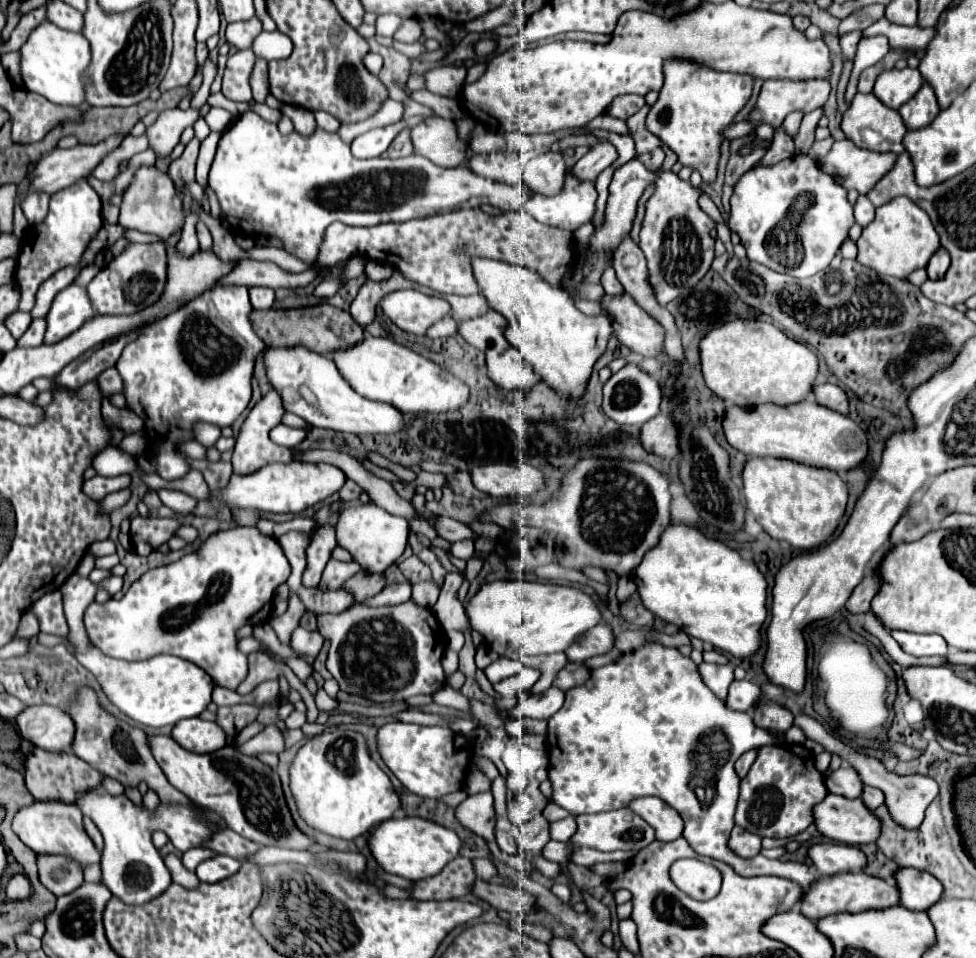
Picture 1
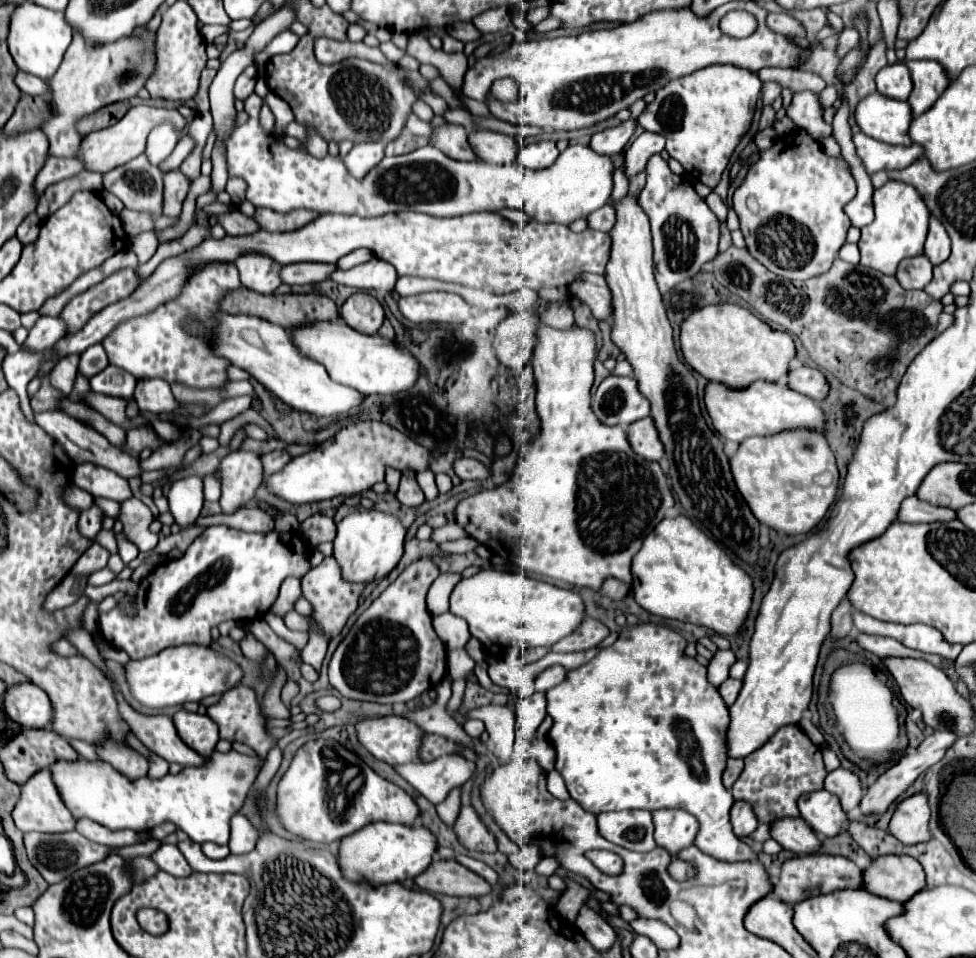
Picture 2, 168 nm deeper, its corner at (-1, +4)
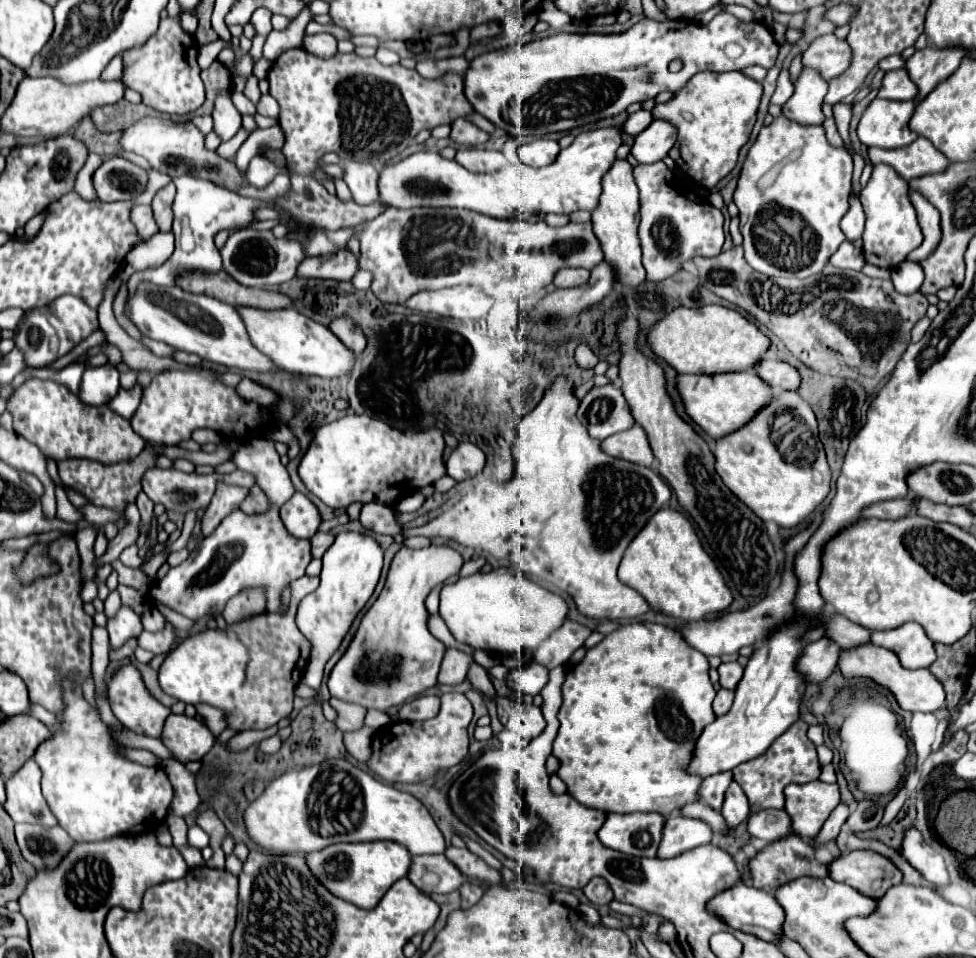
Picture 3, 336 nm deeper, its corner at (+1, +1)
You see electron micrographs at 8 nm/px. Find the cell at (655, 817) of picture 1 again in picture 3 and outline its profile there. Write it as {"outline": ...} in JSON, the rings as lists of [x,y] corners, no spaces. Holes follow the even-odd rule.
{"outline":[[[674,814],[664,824],[662,842],[658,846],[658,856],[674,858],[696,846],[708,844],[710,840],[712,840],[712,830],[704,820]]]}

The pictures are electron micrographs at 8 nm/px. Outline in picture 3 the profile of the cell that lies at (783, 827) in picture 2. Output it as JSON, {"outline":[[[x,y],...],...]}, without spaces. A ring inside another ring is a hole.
{"outline":[[[760,810],[748,818],[746,828],[764,844],[772,844],[792,834],[792,820],[784,810]]]}

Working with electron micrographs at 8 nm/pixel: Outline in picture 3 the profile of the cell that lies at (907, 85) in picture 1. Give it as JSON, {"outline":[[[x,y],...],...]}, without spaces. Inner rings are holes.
{"outline":[[[904,68],[886,72],[882,80],[882,88],[878,90],[878,98],[886,100],[912,100],[916,96],[916,84],[910,80]]]}

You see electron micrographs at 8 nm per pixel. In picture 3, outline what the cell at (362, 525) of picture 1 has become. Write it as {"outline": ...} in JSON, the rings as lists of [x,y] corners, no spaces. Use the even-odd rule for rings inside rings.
{"outline":[[[340,532],[334,544],[322,556],[322,574],[320,586],[314,594],[308,594],[298,608],[296,624],[300,632],[312,642],[312,656],[304,670],[302,684],[310,688],[318,688],[324,674],[324,664],[340,646],[342,638],[346,636],[350,622],[354,622],[356,614],[366,606],[370,600],[384,566],[384,548],[368,534],[360,532]]]}

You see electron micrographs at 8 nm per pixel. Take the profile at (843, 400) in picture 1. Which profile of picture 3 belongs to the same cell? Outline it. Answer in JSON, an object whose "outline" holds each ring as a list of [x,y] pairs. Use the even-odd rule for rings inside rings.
{"outline":[[[764,358],[756,366],[756,372],[774,390],[796,390],[798,392],[800,382],[802,382],[800,372],[794,366],[790,366],[786,362],[776,362],[776,360],[770,360],[770,358]]]}

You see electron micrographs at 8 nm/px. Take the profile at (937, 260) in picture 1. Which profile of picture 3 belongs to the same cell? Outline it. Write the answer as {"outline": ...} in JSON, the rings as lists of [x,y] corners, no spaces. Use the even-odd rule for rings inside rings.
{"outline":[[[910,192],[910,198],[912,198],[912,204],[918,214],[918,224],[922,228],[924,242],[912,254],[908,254],[908,260],[920,262],[920,260],[928,258],[932,254],[932,250],[936,250],[936,244],[940,244],[940,214],[924,196]]]}

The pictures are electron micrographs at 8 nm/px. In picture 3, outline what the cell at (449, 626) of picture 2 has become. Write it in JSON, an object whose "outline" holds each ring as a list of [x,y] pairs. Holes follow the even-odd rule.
{"outline":[[[446,648],[442,668],[438,674],[438,684],[460,684],[464,682],[472,664],[472,656],[464,654],[458,648]]]}

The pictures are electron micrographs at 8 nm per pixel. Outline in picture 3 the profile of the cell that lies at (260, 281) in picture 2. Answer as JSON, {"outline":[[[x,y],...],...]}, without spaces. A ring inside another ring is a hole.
{"outline":[[[236,230],[226,240],[224,248],[220,250],[224,270],[240,284],[250,288],[266,288],[266,286],[278,286],[296,276],[296,266],[304,260],[302,246],[288,238],[274,238],[270,230],[258,232],[258,230]]]}

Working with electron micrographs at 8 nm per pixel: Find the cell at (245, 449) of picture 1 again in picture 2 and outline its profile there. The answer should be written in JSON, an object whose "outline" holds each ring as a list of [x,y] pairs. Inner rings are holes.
{"outline":[[[234,451],[220,461],[220,479],[222,479],[222,513],[230,515],[252,501],[256,489],[262,485],[262,463],[256,453]]]}

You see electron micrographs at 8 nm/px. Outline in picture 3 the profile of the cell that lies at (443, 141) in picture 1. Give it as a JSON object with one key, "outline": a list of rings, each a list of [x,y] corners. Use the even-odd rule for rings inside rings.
{"outline":[[[460,148],[454,160],[470,172],[496,172],[506,166],[506,158],[502,152],[484,148]]]}

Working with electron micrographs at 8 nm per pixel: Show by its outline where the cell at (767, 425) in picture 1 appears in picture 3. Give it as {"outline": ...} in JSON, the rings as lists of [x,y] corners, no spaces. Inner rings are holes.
{"outline":[[[736,372],[736,374],[714,374],[714,376],[694,376],[680,374],[678,376],[678,392],[684,400],[688,416],[704,428],[704,432],[712,438],[724,438],[724,434],[732,434],[732,430],[740,430],[744,422],[752,420],[756,410],[762,410],[772,402],[774,390],[756,374],[756,372]]]}

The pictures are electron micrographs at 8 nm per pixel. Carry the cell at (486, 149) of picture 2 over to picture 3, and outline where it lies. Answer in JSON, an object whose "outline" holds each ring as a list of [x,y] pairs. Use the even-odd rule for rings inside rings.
{"outline":[[[458,118],[452,122],[452,132],[450,132],[450,138],[456,142],[456,144],[466,144],[466,146],[480,146],[480,144],[486,144],[490,140],[490,134],[476,128],[472,122],[464,120],[464,118]]]}

